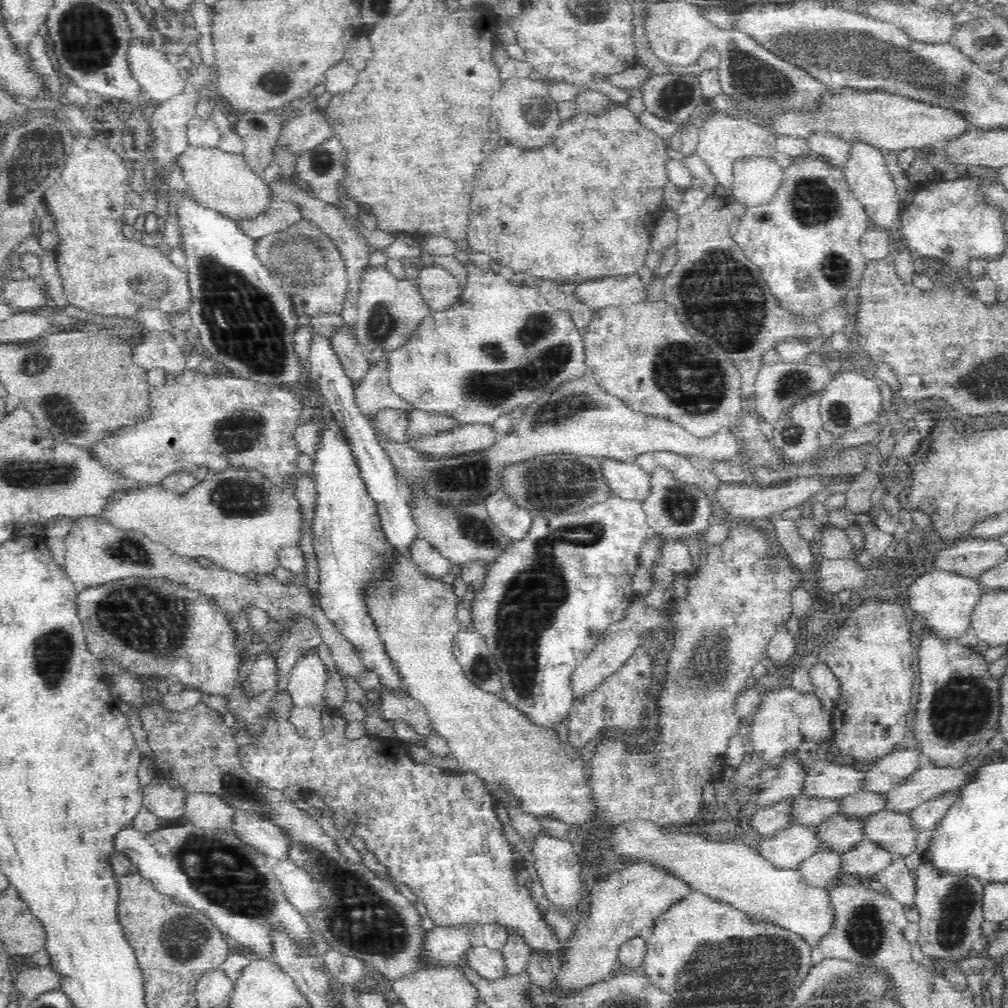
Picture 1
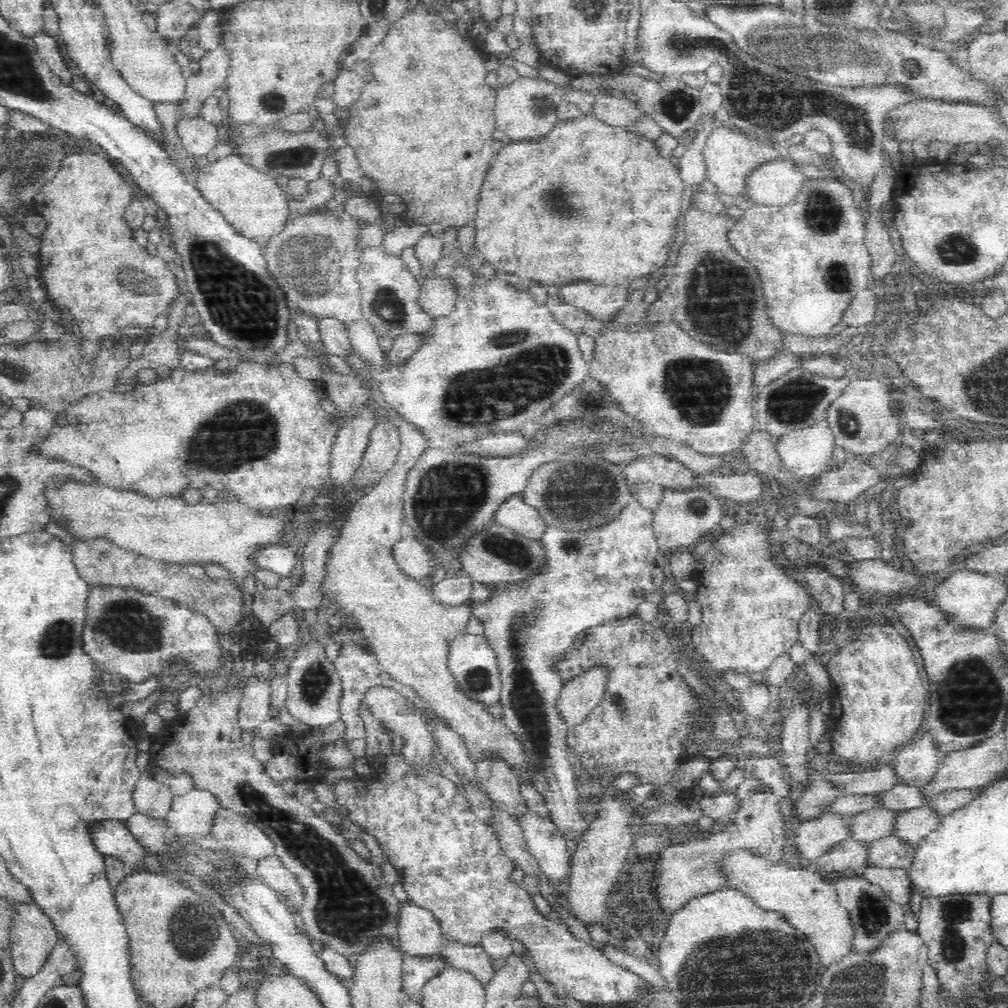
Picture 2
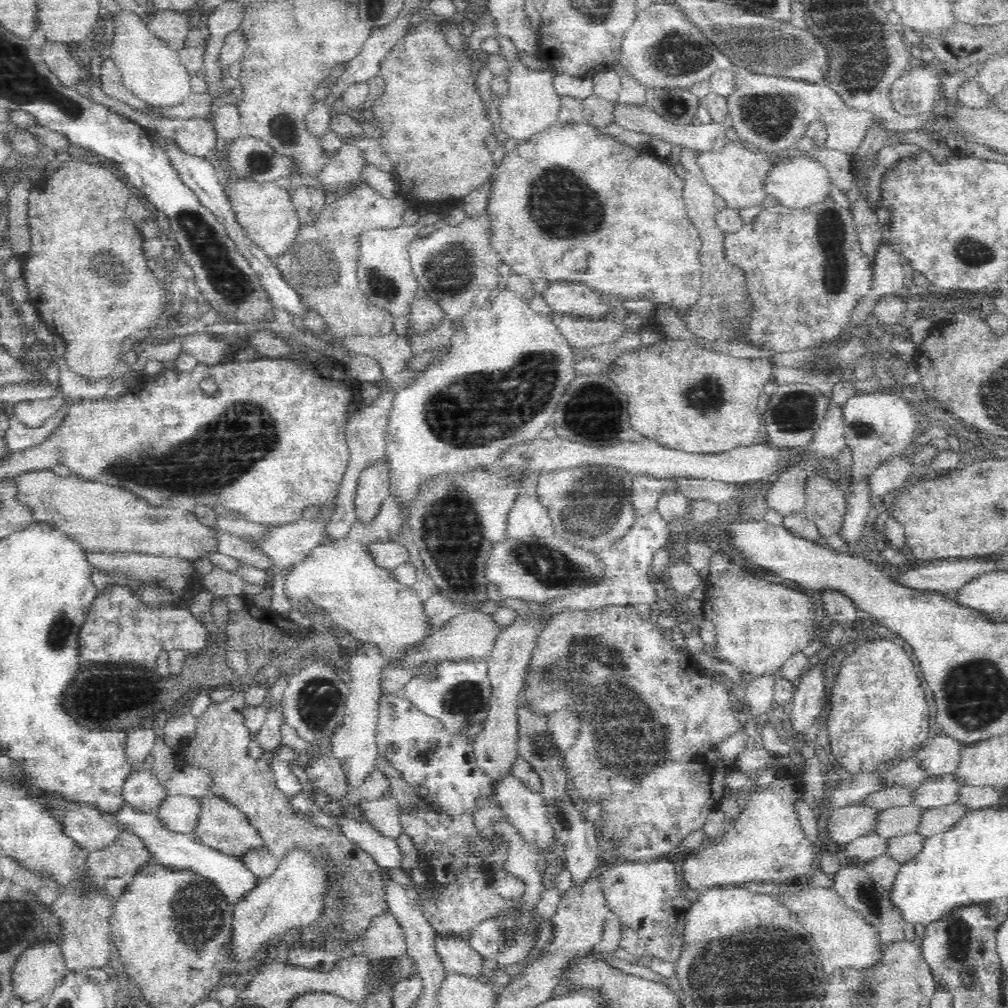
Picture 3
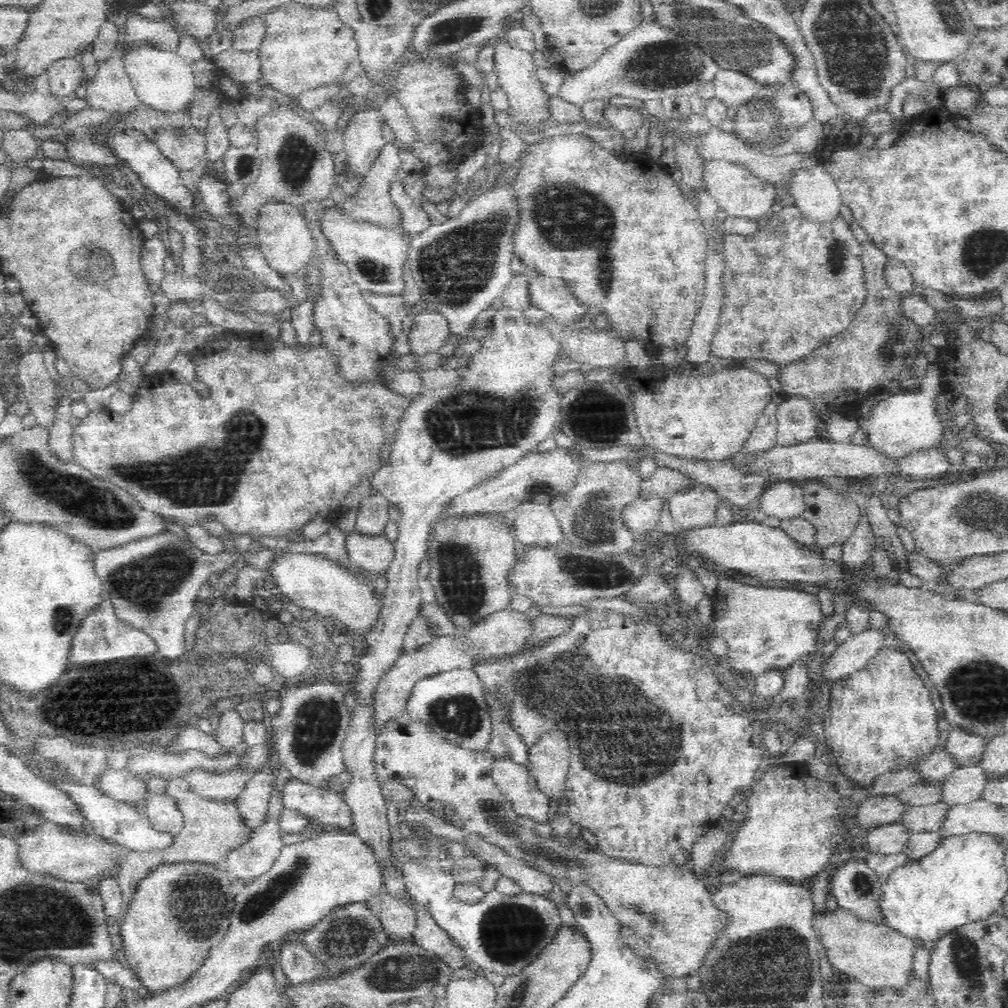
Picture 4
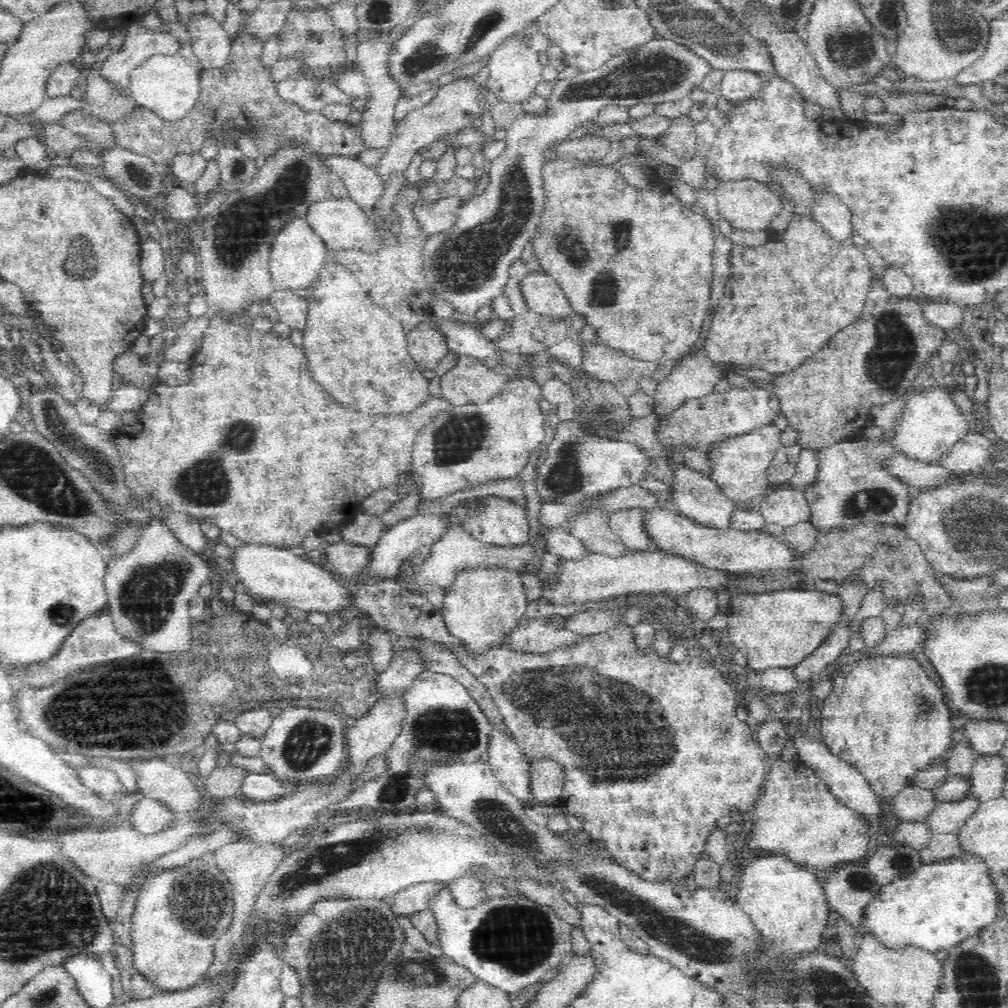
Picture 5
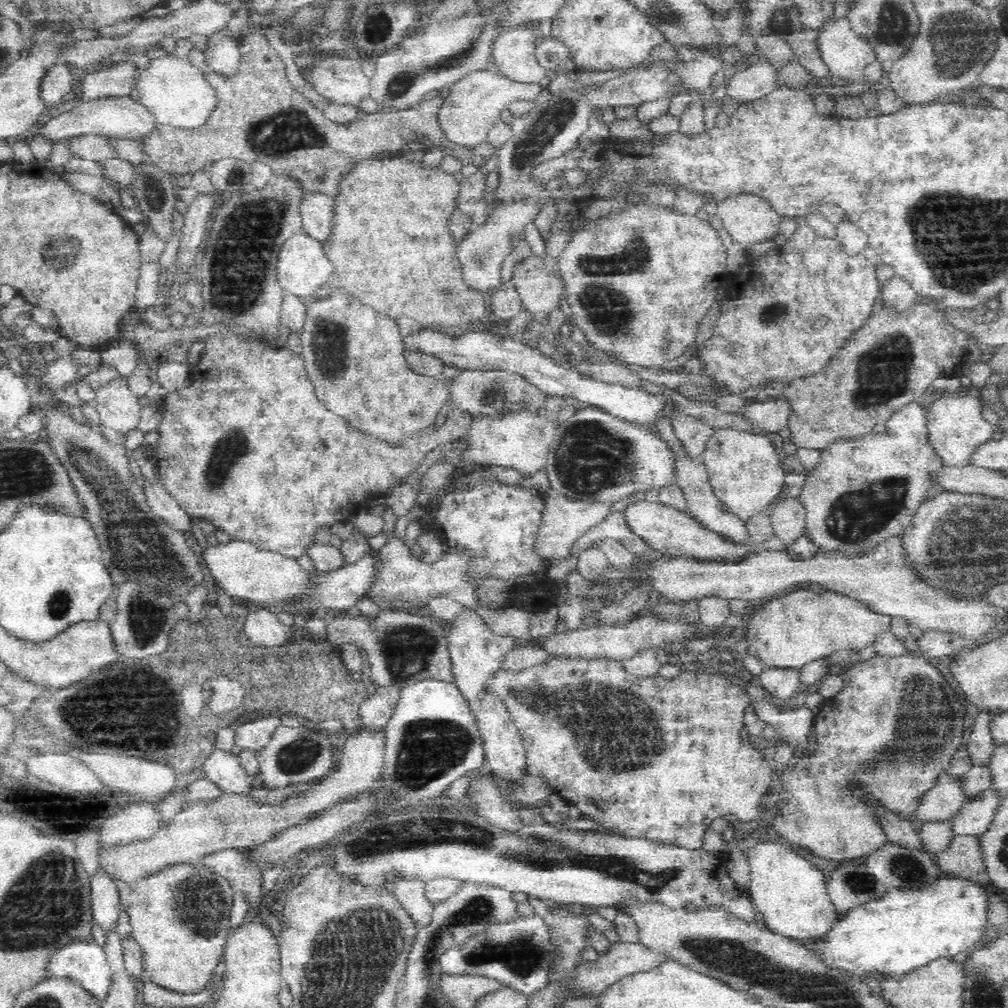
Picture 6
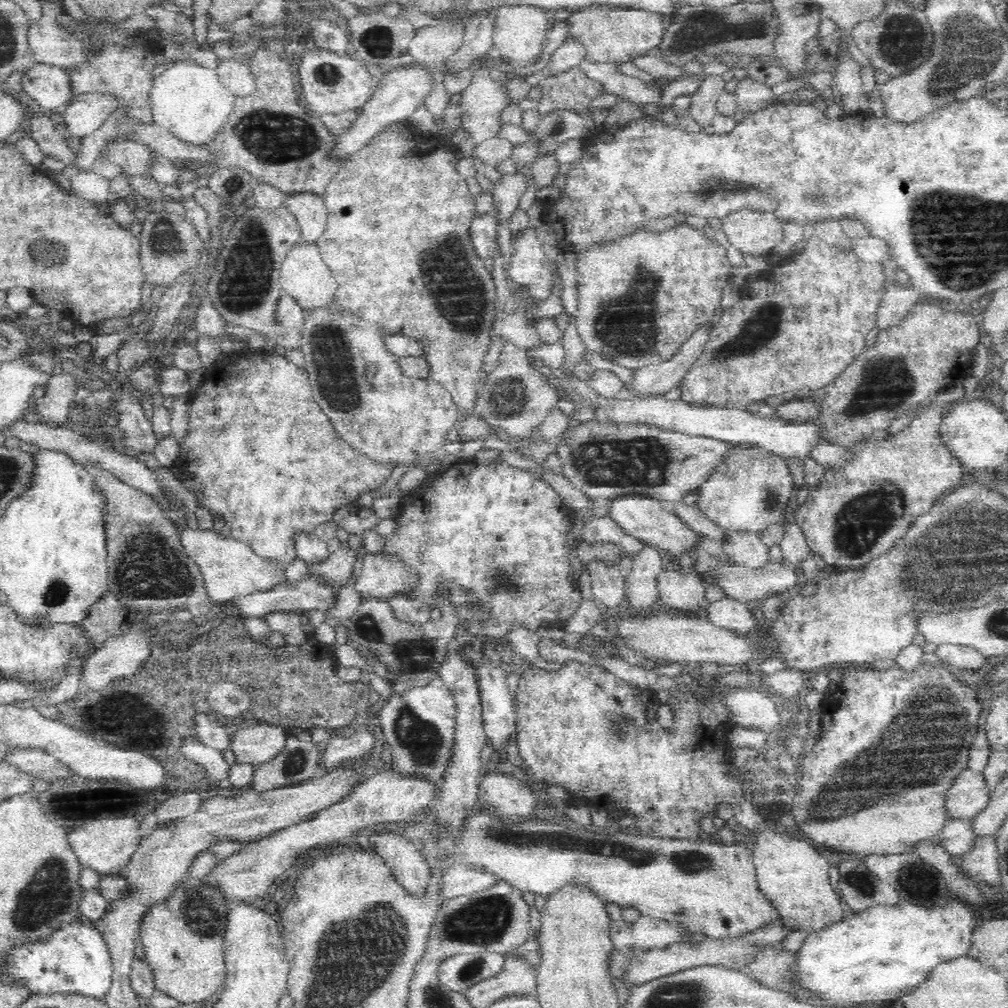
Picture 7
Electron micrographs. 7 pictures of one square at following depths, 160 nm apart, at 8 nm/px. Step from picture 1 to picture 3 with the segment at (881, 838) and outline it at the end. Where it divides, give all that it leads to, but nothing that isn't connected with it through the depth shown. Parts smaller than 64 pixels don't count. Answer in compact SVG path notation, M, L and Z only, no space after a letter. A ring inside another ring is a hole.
M955 802L946 806L924 809L921 812L920 822L916 834L928 838L946 832L967 810Z

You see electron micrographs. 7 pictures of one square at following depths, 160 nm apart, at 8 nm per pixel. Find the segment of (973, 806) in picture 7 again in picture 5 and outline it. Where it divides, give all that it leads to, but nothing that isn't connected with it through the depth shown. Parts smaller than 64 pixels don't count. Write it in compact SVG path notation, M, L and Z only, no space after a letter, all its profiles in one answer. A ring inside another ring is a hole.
M908 786L899 790L890 800L890 812L902 822L924 822L927 814L940 802L933 798L931 790Z

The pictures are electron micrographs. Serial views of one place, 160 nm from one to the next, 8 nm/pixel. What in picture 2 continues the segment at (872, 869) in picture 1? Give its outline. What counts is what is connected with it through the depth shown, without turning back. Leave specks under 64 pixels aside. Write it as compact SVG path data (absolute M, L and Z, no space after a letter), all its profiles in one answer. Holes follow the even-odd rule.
M890 835L875 840L867 846L867 866L878 868L909 869L915 857L915 849L903 840Z

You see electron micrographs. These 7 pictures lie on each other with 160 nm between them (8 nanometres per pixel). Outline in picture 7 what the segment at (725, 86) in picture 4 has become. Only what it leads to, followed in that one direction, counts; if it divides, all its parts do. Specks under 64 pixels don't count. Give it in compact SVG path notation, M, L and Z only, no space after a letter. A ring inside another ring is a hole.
M749 75L738 82L732 96L736 99L737 109L745 113L762 110L777 99L770 86L766 86L764 82L752 80Z

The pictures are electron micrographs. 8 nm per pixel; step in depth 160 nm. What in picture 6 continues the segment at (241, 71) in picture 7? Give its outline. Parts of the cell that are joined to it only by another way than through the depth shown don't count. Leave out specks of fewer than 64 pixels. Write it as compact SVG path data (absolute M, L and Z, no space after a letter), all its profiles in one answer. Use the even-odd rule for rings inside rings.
M219 30L208 35L204 56L208 67L221 75L236 74L240 68L239 38Z

